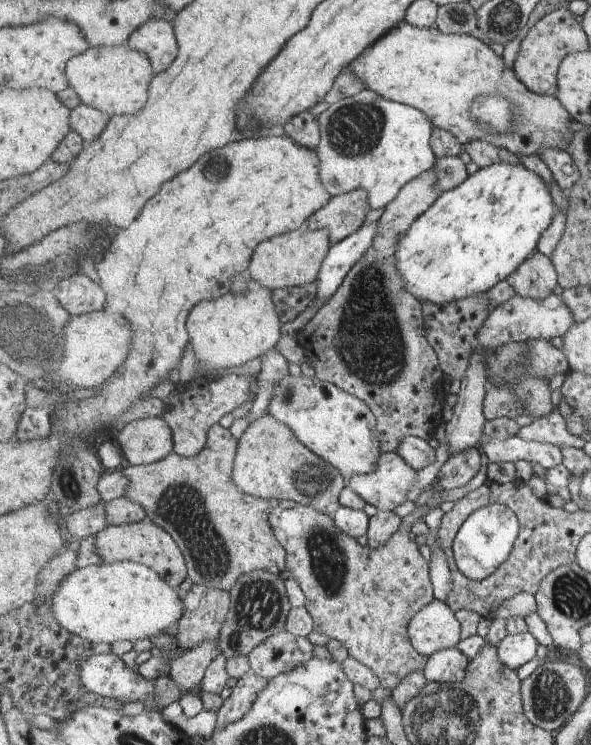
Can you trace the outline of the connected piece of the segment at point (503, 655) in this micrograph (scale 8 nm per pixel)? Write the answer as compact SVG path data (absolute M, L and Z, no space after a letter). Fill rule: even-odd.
M530 632L508 635L498 648L499 659L505 666L517 670L536 659L537 648L539 642Z

